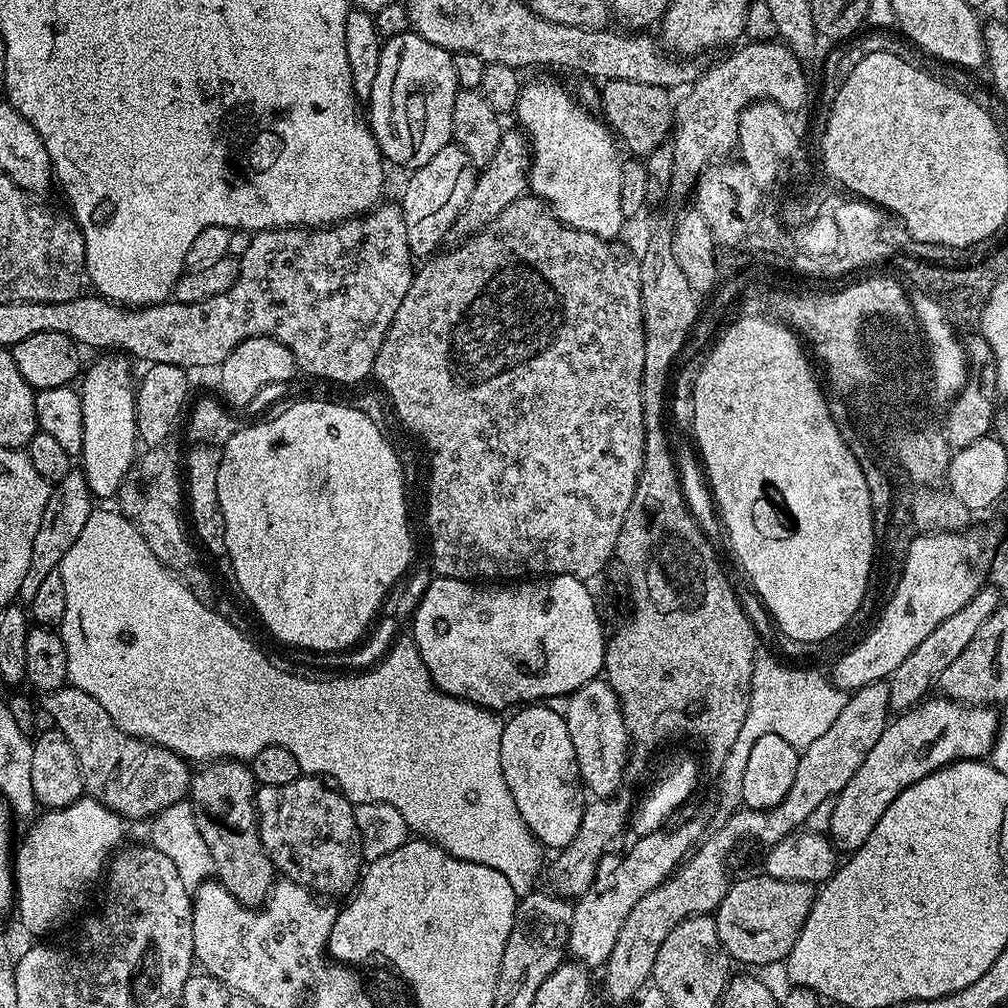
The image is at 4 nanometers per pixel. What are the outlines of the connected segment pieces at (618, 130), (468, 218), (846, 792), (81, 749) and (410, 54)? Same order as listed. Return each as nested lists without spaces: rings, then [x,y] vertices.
[[[610,80],[600,88],[600,108],[619,143],[623,147],[625,144],[632,151],[629,153],[644,158],[657,146],[665,143],[673,131],[674,96],[673,100],[672,96],[673,93],[667,88],[650,86],[637,80]]]
[[[505,130],[498,142],[498,150],[494,150],[494,158],[479,169],[474,190],[470,190],[470,202],[458,214],[454,226],[450,226],[447,239],[452,242],[463,242],[469,236],[481,232],[506,206],[510,206],[519,196],[529,191],[528,174],[532,170],[532,145],[525,133],[520,130]]]
[[[947,698],[932,699],[925,699],[915,708],[896,716],[878,738],[874,748],[866,754],[865,761],[859,766],[858,772],[839,792],[827,835],[841,853],[851,854],[860,848],[862,842],[866,842],[870,830],[878,826],[878,818],[886,814],[890,802],[894,802],[894,798],[898,798],[898,794],[902,794],[902,790],[906,790],[911,784],[918,783],[932,772],[937,772],[939,768],[954,764],[958,760],[979,760],[991,753],[1001,719],[995,707],[959,704],[956,700]]]
[[[65,686],[56,692],[43,693],[42,700],[45,710],[56,723],[53,724],[55,731],[61,732],[66,742],[74,746],[85,793],[102,801],[125,821],[147,821],[189,795],[194,777],[193,769],[188,769],[191,768],[189,761],[161,744],[140,740],[123,732],[114,718],[110,718],[94,698],[90,698],[90,694]]]
[[[414,31],[387,37],[380,49],[378,78],[370,107],[370,127],[389,165],[415,170],[426,166],[453,139],[454,98],[458,91],[453,53],[426,42]]]

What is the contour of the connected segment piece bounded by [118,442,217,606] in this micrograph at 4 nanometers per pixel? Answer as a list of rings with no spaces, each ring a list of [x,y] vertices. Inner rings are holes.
[[[169,442],[141,451],[136,463],[120,484],[119,500],[119,511],[132,521],[134,527],[142,534],[142,538],[146,538],[146,546],[150,546],[150,550],[154,550],[157,558],[188,585],[194,598],[198,598],[198,602],[209,606],[215,605],[216,588],[212,585],[212,576],[204,569],[204,564],[196,553],[197,545],[195,543],[192,545],[188,541],[186,484],[182,479],[182,448],[180,452],[176,442]]]

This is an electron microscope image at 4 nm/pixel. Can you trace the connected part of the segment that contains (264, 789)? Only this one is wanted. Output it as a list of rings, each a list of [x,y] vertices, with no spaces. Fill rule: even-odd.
[[[301,774],[294,782],[286,782],[286,786],[259,785],[255,803],[259,815],[261,842],[275,871],[281,877],[292,880],[324,898],[344,895],[347,897],[359,885],[362,869],[366,864],[362,838],[355,821],[354,805],[344,797],[339,787],[325,782],[321,777]]]

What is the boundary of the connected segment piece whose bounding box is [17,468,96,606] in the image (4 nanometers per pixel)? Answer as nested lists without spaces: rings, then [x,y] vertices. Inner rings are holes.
[[[73,468],[64,478],[57,481],[52,488],[52,494],[47,500],[46,510],[43,511],[42,522],[39,523],[38,533],[34,538],[34,546],[31,552],[30,566],[26,576],[17,592],[17,601],[25,606],[30,606],[34,600],[36,591],[47,575],[57,571],[66,551],[74,546],[78,535],[89,522],[90,514],[96,509],[96,502],[89,488],[88,479],[81,469]]]

